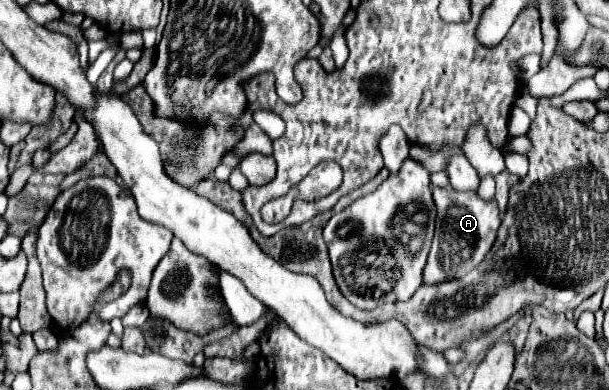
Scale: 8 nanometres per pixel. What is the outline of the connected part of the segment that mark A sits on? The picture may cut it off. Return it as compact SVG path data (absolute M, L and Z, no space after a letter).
M452 186L434 188L432 192L438 216L432 250L424 268L424 284L438 284L466 276L484 260L486 252L496 240L496 230L500 226L500 212L496 200L482 200L476 192L458 192L452 190Z

